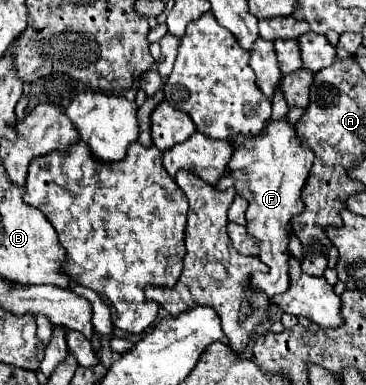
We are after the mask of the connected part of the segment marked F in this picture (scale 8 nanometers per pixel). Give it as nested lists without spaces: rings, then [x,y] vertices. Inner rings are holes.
[[[284,120],[280,122],[268,122],[268,134],[256,136],[250,140],[244,140],[242,146],[238,146],[236,154],[232,154],[226,174],[216,184],[216,190],[232,186],[238,196],[248,200],[248,220],[254,224],[262,224],[262,230],[248,230],[250,236],[258,240],[260,254],[258,258],[268,264],[268,272],[262,276],[252,276],[252,288],[262,290],[268,294],[268,298],[274,298],[274,294],[280,294],[288,290],[288,222],[294,214],[304,210],[304,202],[300,198],[300,192],[306,184],[306,178],[312,168],[314,154],[312,150],[300,146],[300,140],[296,138],[296,130]]]

